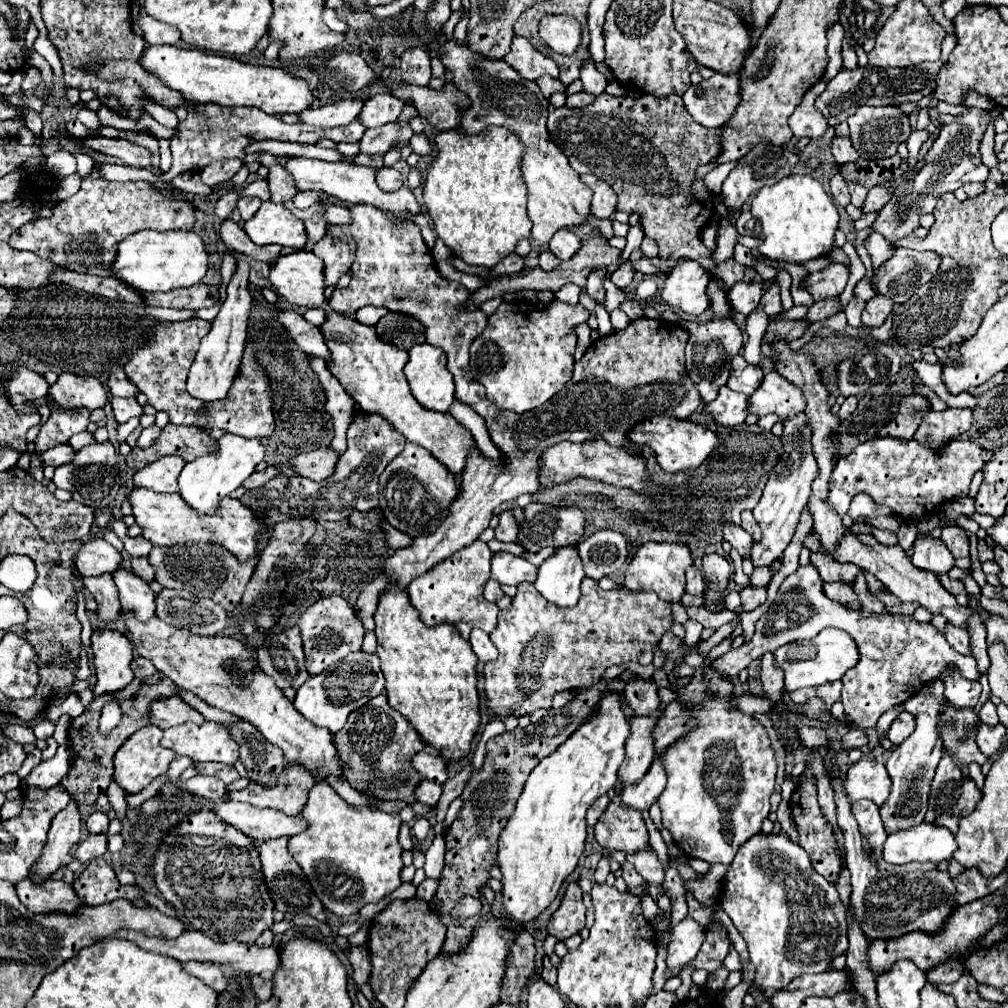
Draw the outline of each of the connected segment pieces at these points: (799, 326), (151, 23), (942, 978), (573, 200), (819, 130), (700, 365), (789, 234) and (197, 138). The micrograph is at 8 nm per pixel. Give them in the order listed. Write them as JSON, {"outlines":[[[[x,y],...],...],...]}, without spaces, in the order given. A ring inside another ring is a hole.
{"outlines":[[[[780,317],[780,319],[770,321],[768,333],[764,335],[764,341],[772,343],[772,339],[776,335],[780,335],[784,341],[794,341],[794,339],[802,337],[808,327],[810,325],[808,325],[808,319],[806,317],[802,317],[802,319],[784,319],[784,317]]],[[[140,15],[136,19],[138,27],[142,29],[142,37],[154,45],[154,43],[166,43],[166,45],[180,45],[180,31],[168,23],[156,21],[154,17],[148,15]]],[[[948,961],[948,965],[936,965],[936,969],[928,969],[926,979],[932,985],[940,985],[940,983],[954,983],[956,979],[962,977],[966,969],[960,965],[960,961]]],[[[454,39],[440,45],[440,41],[428,41],[430,47],[430,55],[438,55],[444,63],[446,69],[452,71],[454,75],[454,83],[458,85],[460,91],[464,91],[470,99],[472,99],[472,107],[466,109],[466,113],[462,115],[462,123],[460,129],[466,133],[480,133],[484,127],[490,125],[504,125],[508,129],[512,129],[520,141],[526,145],[526,155],[522,161],[522,173],[528,185],[528,217],[534,223],[532,225],[532,239],[536,245],[546,245],[552,235],[558,229],[564,227],[580,227],[584,225],[584,221],[588,219],[588,215],[592,215],[590,211],[590,199],[592,199],[592,189],[588,189],[582,181],[580,175],[568,165],[568,157],[564,157],[564,153],[560,153],[560,149],[556,149],[556,145],[550,141],[550,135],[546,131],[546,119],[548,119],[548,99],[542,95],[540,87],[534,81],[526,81],[504,61],[490,61],[486,57],[478,57],[478,53],[472,53],[466,45],[458,45]]],[[[820,80],[813,87],[811,87],[804,95],[802,103],[796,107],[796,111],[790,115],[790,129],[794,133],[794,137],[822,137],[822,133],[826,131],[828,123],[824,121],[824,117],[816,111],[814,107],[814,101],[824,90],[827,83],[824,80]]],[[[712,279],[710,287],[708,287],[708,295],[712,299],[714,321],[706,323],[706,325],[688,325],[688,323],[682,325],[690,333],[690,339],[686,345],[686,369],[688,369],[688,375],[692,377],[694,385],[700,389],[704,403],[714,401],[720,387],[726,385],[728,375],[730,375],[730,361],[734,355],[738,355],[738,351],[742,347],[742,333],[730,319],[732,311],[726,301],[724,283],[720,279]]],[[[790,175],[772,187],[764,187],[752,201],[752,223],[762,223],[766,235],[760,245],[760,255],[776,261],[802,265],[806,261],[826,257],[834,249],[834,235],[838,229],[838,209],[832,197],[810,175]]],[[[196,105],[188,107],[188,117],[180,121],[176,135],[170,139],[170,151],[172,151],[172,169],[168,173],[156,175],[148,173],[148,169],[136,169],[136,167],[124,167],[124,165],[100,165],[100,175],[108,181],[172,181],[176,175],[184,171],[200,173],[206,165],[218,159],[240,159],[244,161],[246,145],[254,141],[274,139],[274,141],[290,141],[290,143],[316,143],[320,139],[332,139],[334,143],[358,143],[364,135],[362,123],[356,119],[350,125],[344,127],[332,127],[332,129],[316,129],[310,125],[286,125],[274,115],[268,115],[260,109],[252,107],[220,107],[220,105]]]]}

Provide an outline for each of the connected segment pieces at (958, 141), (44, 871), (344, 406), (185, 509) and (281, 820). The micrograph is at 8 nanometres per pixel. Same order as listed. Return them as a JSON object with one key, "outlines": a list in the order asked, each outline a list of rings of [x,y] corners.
{"outlines":[[[[968,109],[962,115],[958,115],[954,119],[954,123],[944,125],[940,129],[940,135],[934,139],[930,151],[926,153],[924,163],[918,165],[914,171],[910,171],[910,175],[906,179],[902,179],[902,183],[896,187],[896,193],[892,195],[892,199],[880,211],[880,217],[872,225],[874,231],[882,233],[886,241],[896,241],[898,237],[908,235],[908,231],[904,231],[902,225],[910,223],[916,227],[916,223],[920,221],[920,215],[932,213],[932,209],[942,193],[956,191],[958,187],[962,187],[964,183],[970,183],[970,181],[984,183],[988,177],[988,167],[984,167],[984,163],[980,159],[978,145],[988,127],[988,121],[990,121],[988,111]]],[[[72,799],[70,805],[52,819],[48,845],[44,845],[44,857],[40,857],[30,877],[36,877],[36,881],[44,881],[44,877],[52,877],[60,867],[66,867],[72,861],[70,847],[80,841],[80,831],[82,821],[78,813],[78,803]]],[[[310,357],[310,367],[314,369],[314,373],[318,375],[324,393],[326,393],[326,411],[332,415],[334,419],[334,439],[332,439],[332,449],[338,451],[338,455],[344,453],[346,449],[346,429],[352,421],[354,415],[354,401],[352,397],[344,391],[344,387],[340,385],[340,381],[336,381],[336,377],[332,377],[332,373],[328,373],[326,363],[320,361],[318,357]]],[[[134,487],[128,493],[128,501],[132,505],[132,515],[136,519],[136,525],[142,527],[142,537],[148,539],[152,545],[172,547],[188,541],[216,543],[226,547],[240,561],[246,561],[248,557],[256,555],[262,549],[256,543],[254,535],[264,533],[268,529],[266,521],[256,521],[254,513],[248,507],[244,507],[238,499],[230,499],[230,497],[224,497],[224,501],[220,501],[220,509],[216,509],[214,515],[196,513],[196,509],[188,507],[178,493],[166,495],[166,493],[156,493],[144,487]]],[[[230,799],[218,801],[214,811],[222,821],[234,825],[244,835],[258,841],[292,837],[308,827],[308,823],[302,817],[290,817],[276,809],[260,809],[248,803],[234,803]]]]}

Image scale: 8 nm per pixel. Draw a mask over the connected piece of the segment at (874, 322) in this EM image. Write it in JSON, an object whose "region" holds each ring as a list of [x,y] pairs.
{"region":[[[882,295],[872,297],[870,301],[866,301],[866,307],[862,311],[862,325],[880,327],[888,317],[888,313],[892,311],[892,307],[894,303],[888,297],[882,297]]]}

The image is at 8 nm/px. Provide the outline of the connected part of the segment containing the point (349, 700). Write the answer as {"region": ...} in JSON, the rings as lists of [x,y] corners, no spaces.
{"region":[[[364,651],[350,653],[348,657],[344,657],[330,669],[332,671],[322,671],[320,675],[310,677],[296,691],[296,697],[292,703],[308,721],[312,721],[318,727],[326,727],[334,735],[344,727],[344,723],[352,711],[360,709],[372,697],[384,693],[384,677],[380,671],[378,655],[364,653]]]}

